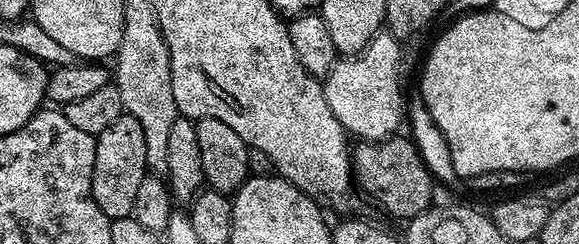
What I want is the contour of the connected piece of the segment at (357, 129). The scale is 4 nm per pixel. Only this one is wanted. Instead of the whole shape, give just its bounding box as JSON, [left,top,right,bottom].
[323,30,406,142]

